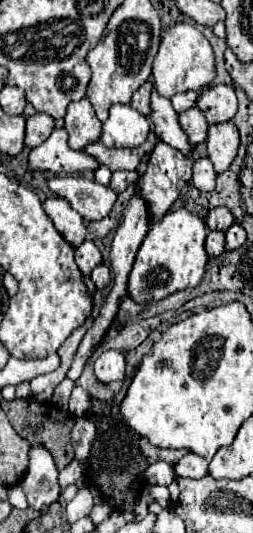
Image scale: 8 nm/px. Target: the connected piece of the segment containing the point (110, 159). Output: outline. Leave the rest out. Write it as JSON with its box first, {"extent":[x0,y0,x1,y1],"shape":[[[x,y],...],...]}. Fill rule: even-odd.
{"extent":[85,129,159,171],"shape":[[[151,129],[149,139],[141,147],[133,147],[133,149],[115,149],[115,147],[111,147],[109,149],[101,141],[95,141],[95,143],[87,145],[85,151],[89,155],[93,155],[101,165],[107,165],[111,171],[135,171],[137,165],[141,163],[141,159],[153,151],[157,141],[159,141],[159,135],[157,135],[155,129]]]}

